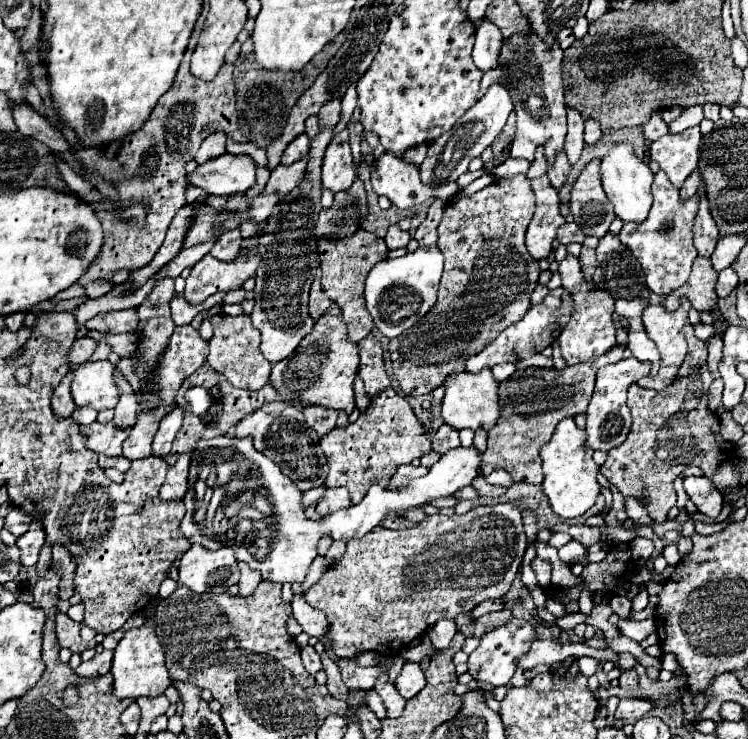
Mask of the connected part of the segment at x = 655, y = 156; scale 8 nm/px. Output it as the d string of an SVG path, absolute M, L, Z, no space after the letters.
M700 126L688 128L680 134L666 134L650 144L650 160L656 160L668 174L670 182L680 188L698 166L698 144Z

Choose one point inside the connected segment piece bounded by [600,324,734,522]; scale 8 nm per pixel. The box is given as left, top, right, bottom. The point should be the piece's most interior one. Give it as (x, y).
(673, 429)

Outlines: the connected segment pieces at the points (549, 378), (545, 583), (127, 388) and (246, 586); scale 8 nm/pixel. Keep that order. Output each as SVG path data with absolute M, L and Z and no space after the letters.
M616 344L594 362L584 362L576 366L568 366L564 370L544 370L544 368L526 368L516 370L514 376L500 382L500 406L502 418L496 428L488 432L488 450L482 454L482 470L492 472L496 468L504 468L514 476L516 482L540 484L544 480L540 450L550 442L556 426L564 418L574 418L576 414L584 414L588 402L594 392L596 370L600 366L616 363L622 358L624 344Z
M534 558L534 562L532 562L532 568L534 568L534 572L536 572L538 584L540 584L542 588L548 588L548 586L550 586L550 570L552 570L552 566L550 566L546 560Z
M120 378L120 402L114 408L114 420L116 428L132 428L138 420L138 396L134 394L132 386L126 382L126 378Z
M240 564L240 570L242 570L240 582L238 582L240 594L242 594L242 596L248 596L248 594L252 594L252 592L256 590L256 586L260 584L262 578L260 578L260 572L248 568L248 564Z

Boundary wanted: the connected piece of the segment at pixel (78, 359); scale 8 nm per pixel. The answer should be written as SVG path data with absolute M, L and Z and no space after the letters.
M78 338L76 344L72 346L72 352L70 352L70 364L84 364L88 362L88 358L94 354L96 350L96 340L92 338Z

